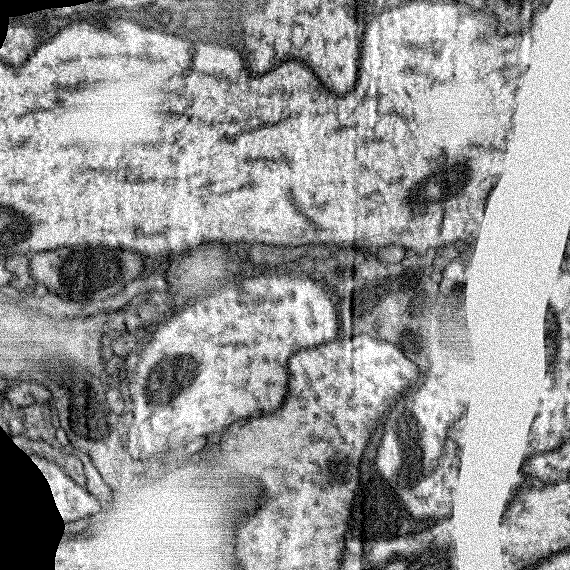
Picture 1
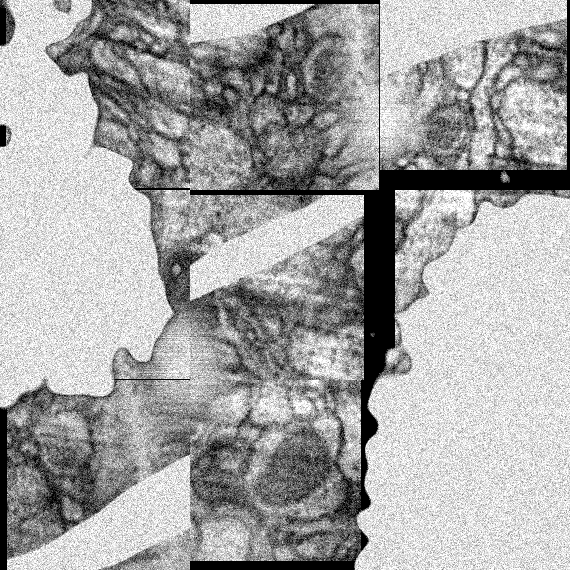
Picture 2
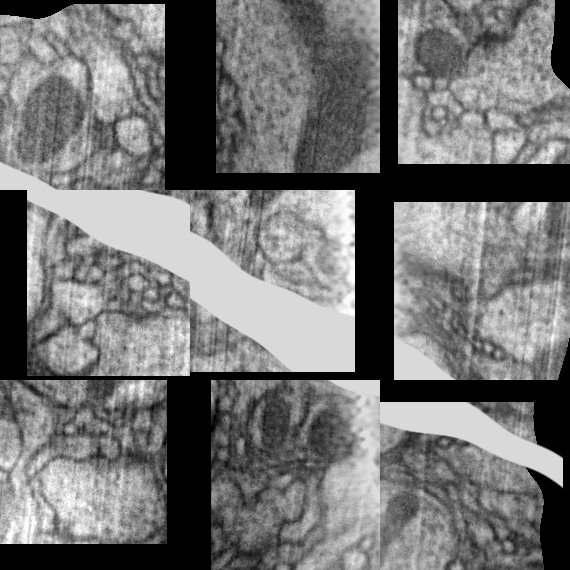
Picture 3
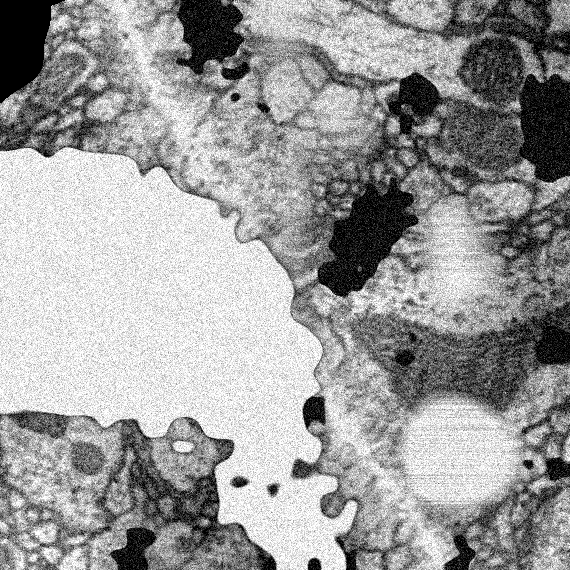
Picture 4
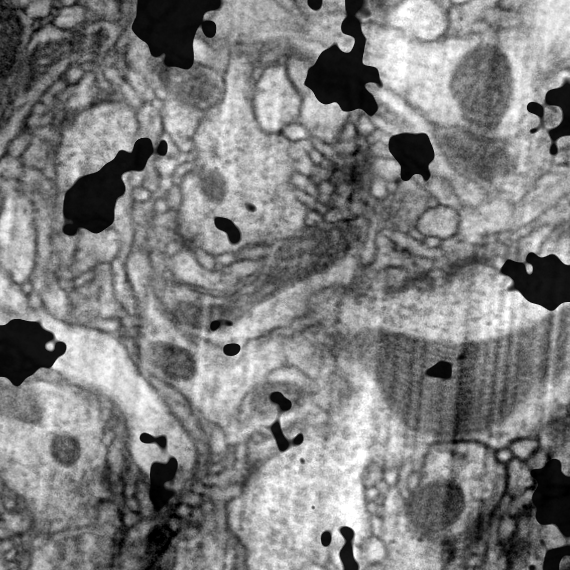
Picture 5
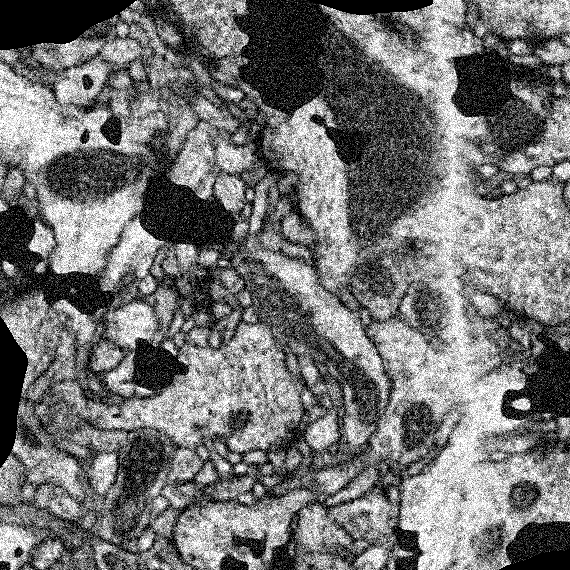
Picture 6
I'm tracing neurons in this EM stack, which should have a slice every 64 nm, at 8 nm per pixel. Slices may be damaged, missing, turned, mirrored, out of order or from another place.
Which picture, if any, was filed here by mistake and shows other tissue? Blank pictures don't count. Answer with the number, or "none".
1

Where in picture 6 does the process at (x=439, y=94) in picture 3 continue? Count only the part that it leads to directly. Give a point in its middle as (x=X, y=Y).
(x=518, y=162)

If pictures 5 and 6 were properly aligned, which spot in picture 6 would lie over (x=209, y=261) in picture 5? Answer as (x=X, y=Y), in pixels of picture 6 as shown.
(x=311, y=410)

